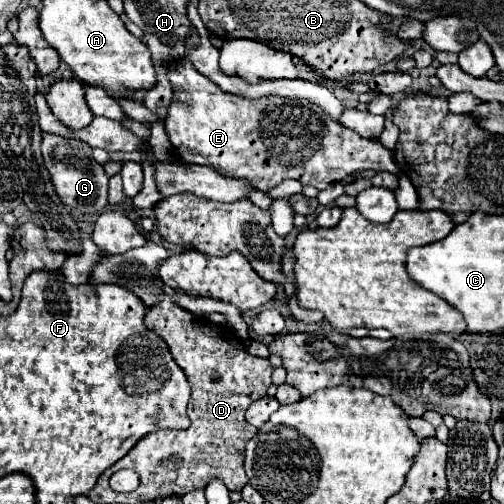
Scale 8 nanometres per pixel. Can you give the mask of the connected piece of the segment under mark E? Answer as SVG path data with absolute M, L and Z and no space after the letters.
M205 79L205 83L181 83L177 85L173 101L167 113L167 135L175 149L175 155L185 163L207 165L225 177L247 179L253 189L267 193L285 179L297 179L303 185L311 185L323 191L327 185L343 181L355 171L389 171L399 173L393 153L385 149L379 141L367 141L355 131L333 121L321 107L309 103L307 99L285 99L285 97L263 97L245 99L239 95L223 93L219 85Z

